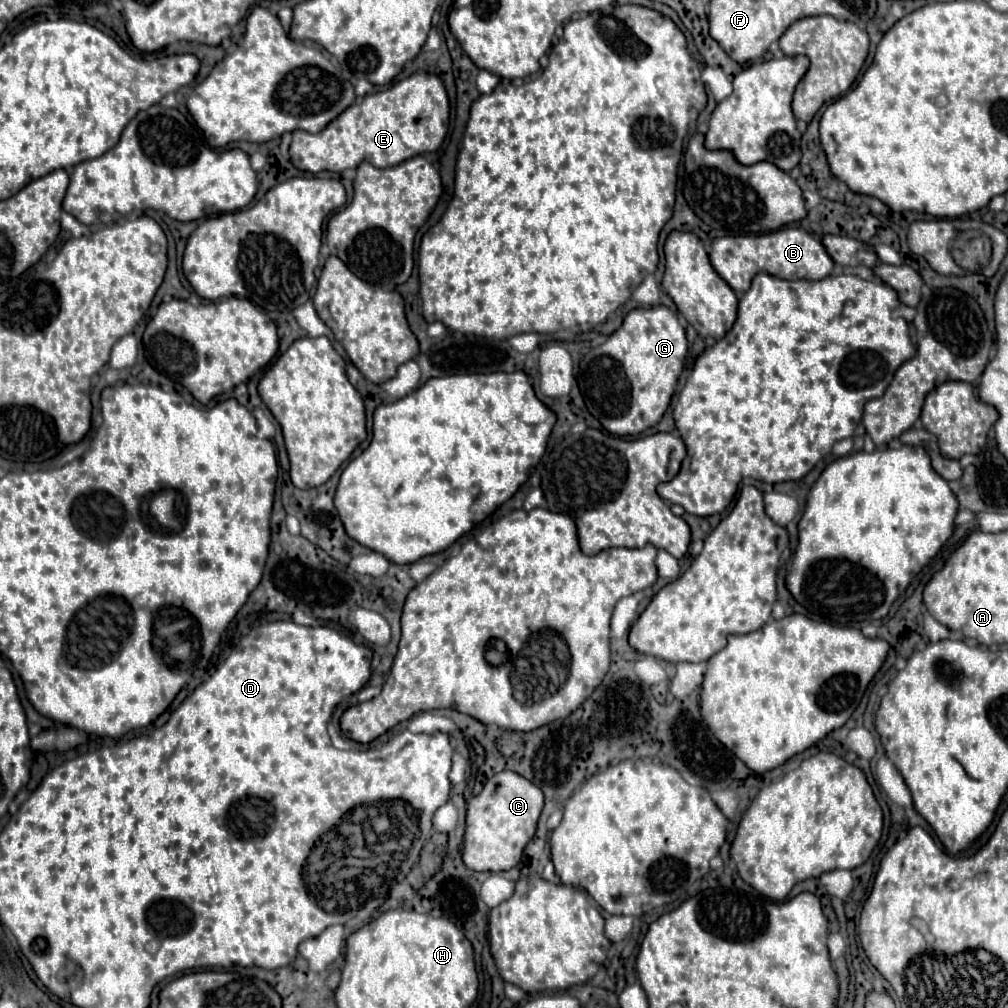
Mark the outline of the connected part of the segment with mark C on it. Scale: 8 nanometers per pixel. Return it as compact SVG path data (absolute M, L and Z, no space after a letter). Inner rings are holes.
M501 771L491 777L483 791L467 805L465 853L463 861L473 871L507 871L515 867L529 841L535 837L537 821L543 809L543 791L513 771Z

